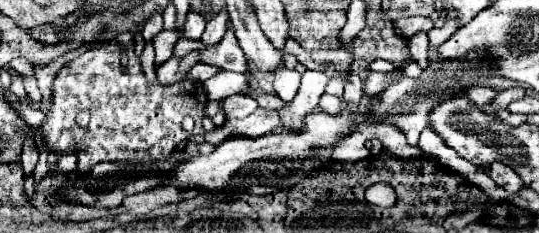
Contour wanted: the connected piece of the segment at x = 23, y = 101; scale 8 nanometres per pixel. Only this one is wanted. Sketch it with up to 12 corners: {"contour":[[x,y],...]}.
{"contour":[[30,96],[18,98],[22,116],[30,126],[40,128],[44,112],[34,108]]}

